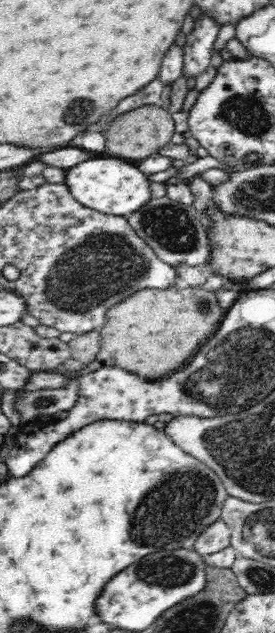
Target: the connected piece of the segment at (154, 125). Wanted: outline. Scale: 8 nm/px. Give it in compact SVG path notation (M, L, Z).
M159 105L141 106L137 110L133 109L125 114L119 114L113 120L111 130L105 134L105 138L107 138L105 152L108 156L137 163L163 148L171 140L174 132L173 118L167 108Z

